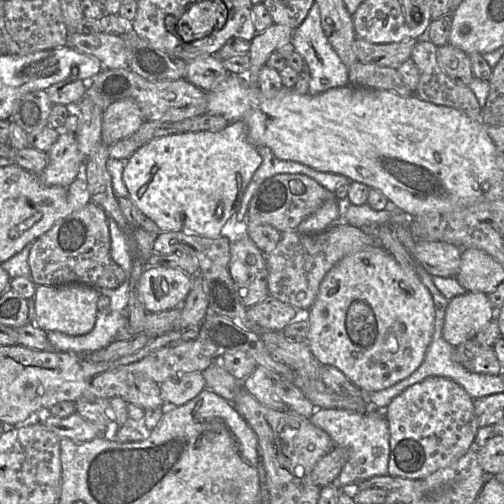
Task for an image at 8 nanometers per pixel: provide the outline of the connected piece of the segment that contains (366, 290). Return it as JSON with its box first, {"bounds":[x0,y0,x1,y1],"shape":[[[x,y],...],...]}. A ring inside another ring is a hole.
{"bounds":[304,245,435,394],"shape":[[[381,245],[362,249],[341,259],[324,277],[314,304],[304,315],[309,322],[307,342],[315,359],[323,366],[330,365],[338,368],[365,394],[389,388],[412,375],[424,361],[435,330],[435,306],[430,291],[416,274],[403,269]]]}

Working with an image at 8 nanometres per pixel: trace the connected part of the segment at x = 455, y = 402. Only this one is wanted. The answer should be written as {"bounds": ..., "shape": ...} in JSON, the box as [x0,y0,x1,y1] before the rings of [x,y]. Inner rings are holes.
{"bounds":[383,377,477,480],"shape":[[[427,377],[396,396],[383,410],[390,434],[390,457],[388,474],[393,477],[419,480],[435,471],[448,467],[459,460],[469,450],[475,449],[477,424],[474,400],[466,390],[455,381],[442,377]]]}

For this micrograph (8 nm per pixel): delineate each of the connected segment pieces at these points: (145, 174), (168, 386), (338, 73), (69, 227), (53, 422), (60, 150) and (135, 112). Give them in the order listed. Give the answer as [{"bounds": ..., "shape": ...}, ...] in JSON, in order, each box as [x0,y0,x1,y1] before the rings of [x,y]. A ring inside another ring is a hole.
[{"bounds":[122,121,262,238],"shape":[[[237,121],[217,132],[175,133],[150,140],[125,161],[122,179],[128,197],[142,214],[155,222],[161,232],[217,238],[226,236],[234,225],[244,192],[261,163],[262,157],[249,140],[247,125]]]},{"bounds":[160,372,206,407],"shape":[[[192,372],[168,379],[160,388],[164,402],[179,407],[199,395],[206,388],[206,382],[201,372]]]},{"bounds":[291,2,349,95],"shape":[[[316,2],[311,6],[304,21],[294,30],[291,43],[294,51],[301,55],[308,66],[310,73],[308,94],[318,95],[329,89],[349,84],[348,68],[331,46],[321,27],[320,10]]]},{"bounds":[28,202,125,289],"shape":[[[90,202],[57,221],[32,243],[28,258],[31,280],[36,286],[83,284],[94,288],[116,289],[123,284],[125,273],[113,261],[110,247],[108,217],[99,206]]]},{"bounds":[38,412,106,442],"shape":[[[77,412],[66,418],[56,417],[48,413],[38,418],[60,439],[68,438],[75,442],[86,442],[104,434],[106,428],[86,421]]]},{"bounds":[39,133,84,186],"shape":[[[60,133],[47,152],[48,163],[39,173],[48,186],[68,186],[82,175],[84,158],[79,151],[75,133]]]},{"bounds":[102,99,144,146],"shape":[[[132,99],[113,102],[103,113],[102,142],[110,146],[127,138],[136,132],[144,121],[139,106]]]}]

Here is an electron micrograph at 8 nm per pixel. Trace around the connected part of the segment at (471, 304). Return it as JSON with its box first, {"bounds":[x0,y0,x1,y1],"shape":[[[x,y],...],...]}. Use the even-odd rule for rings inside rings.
{"bounds":[443,292,496,346],"shape":[[[466,292],[449,300],[443,337],[452,346],[475,338],[494,318],[496,310],[485,293]]]}

